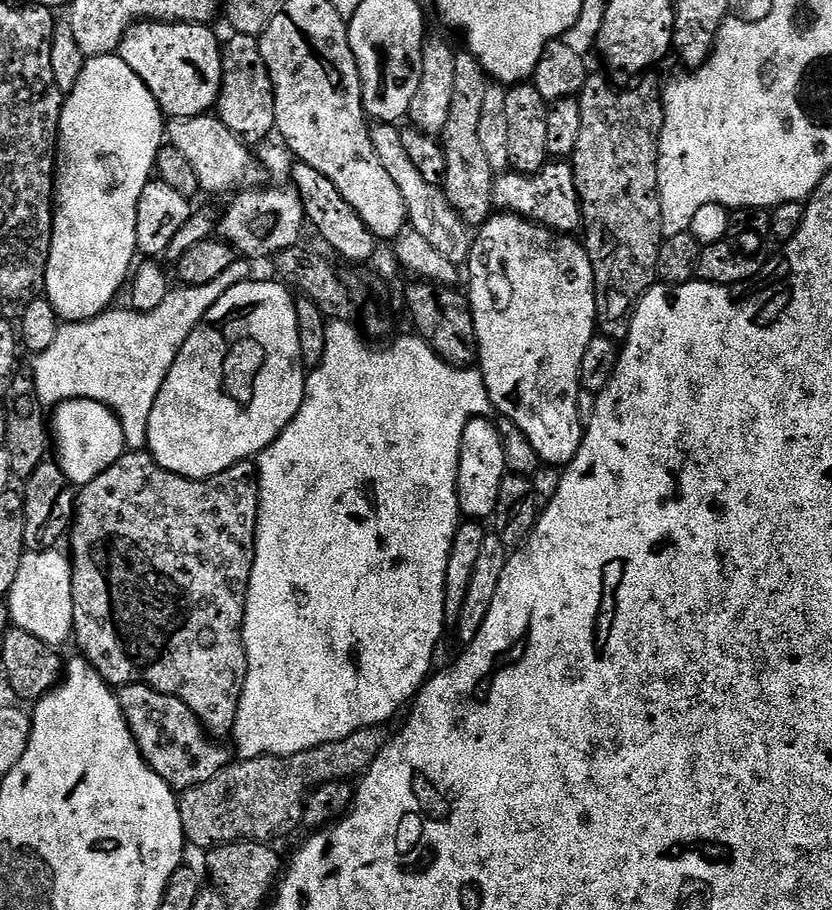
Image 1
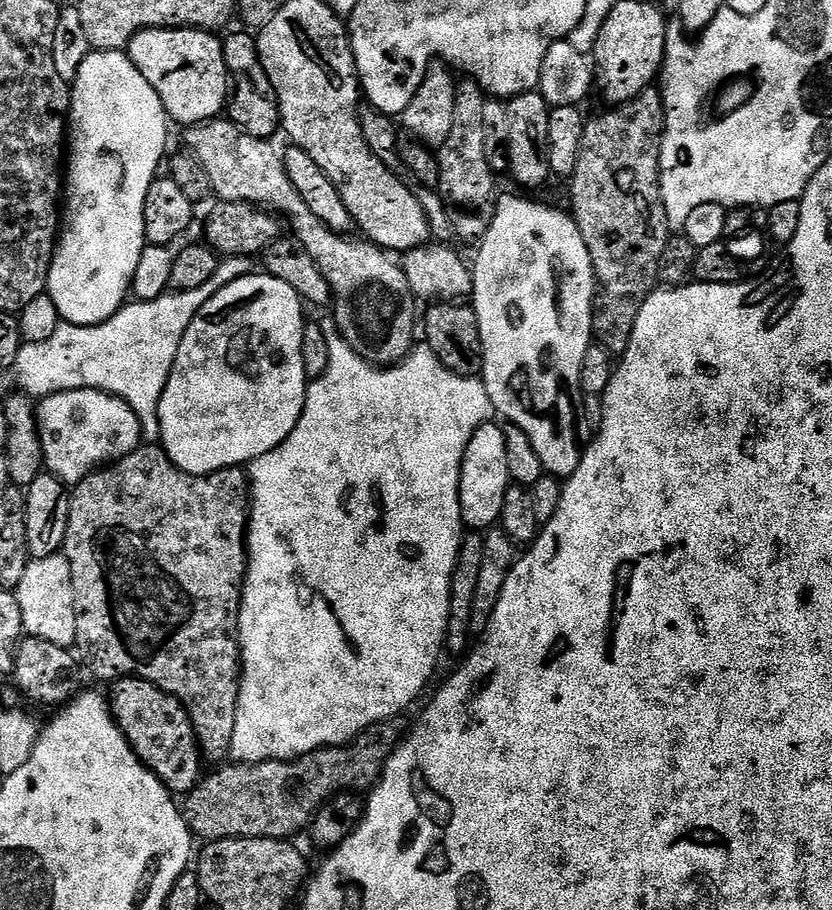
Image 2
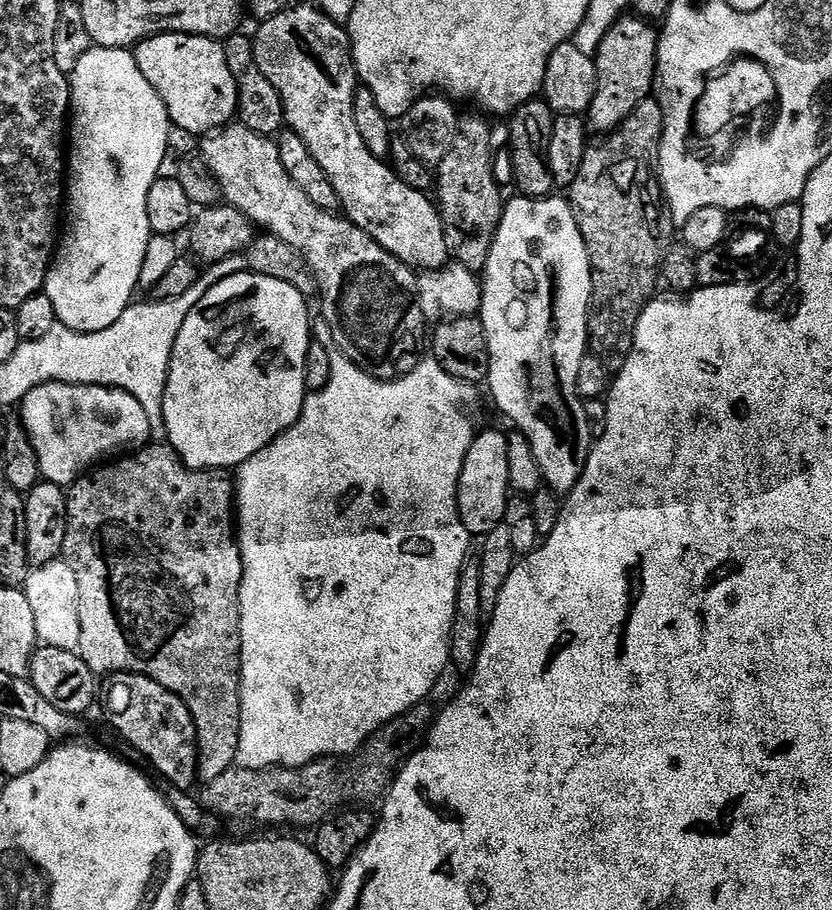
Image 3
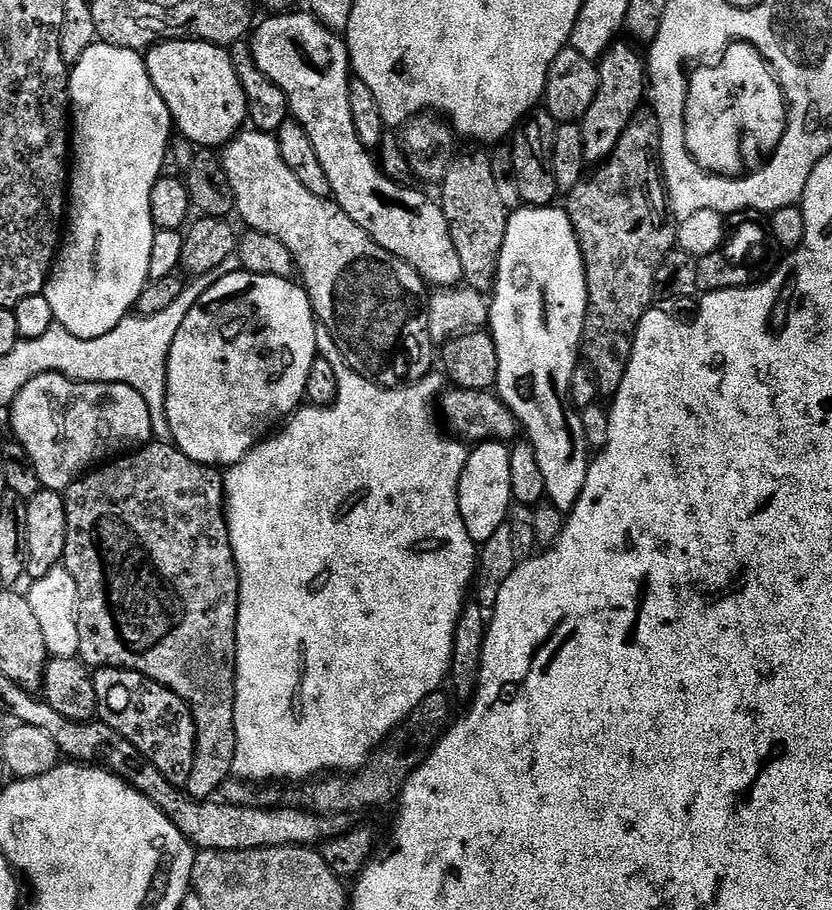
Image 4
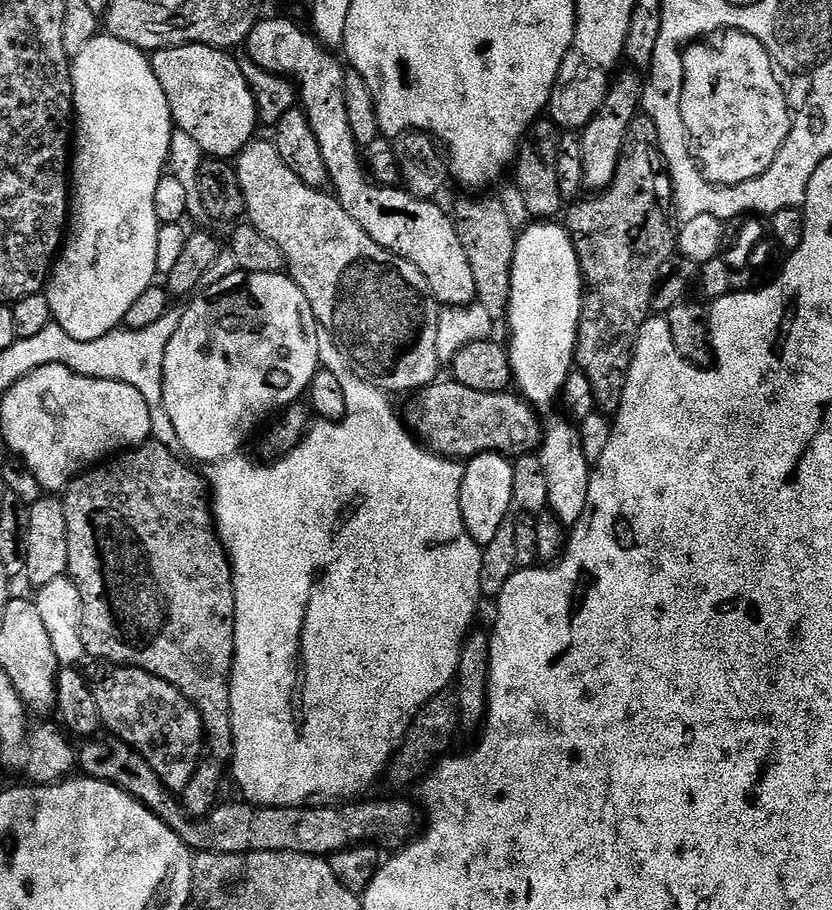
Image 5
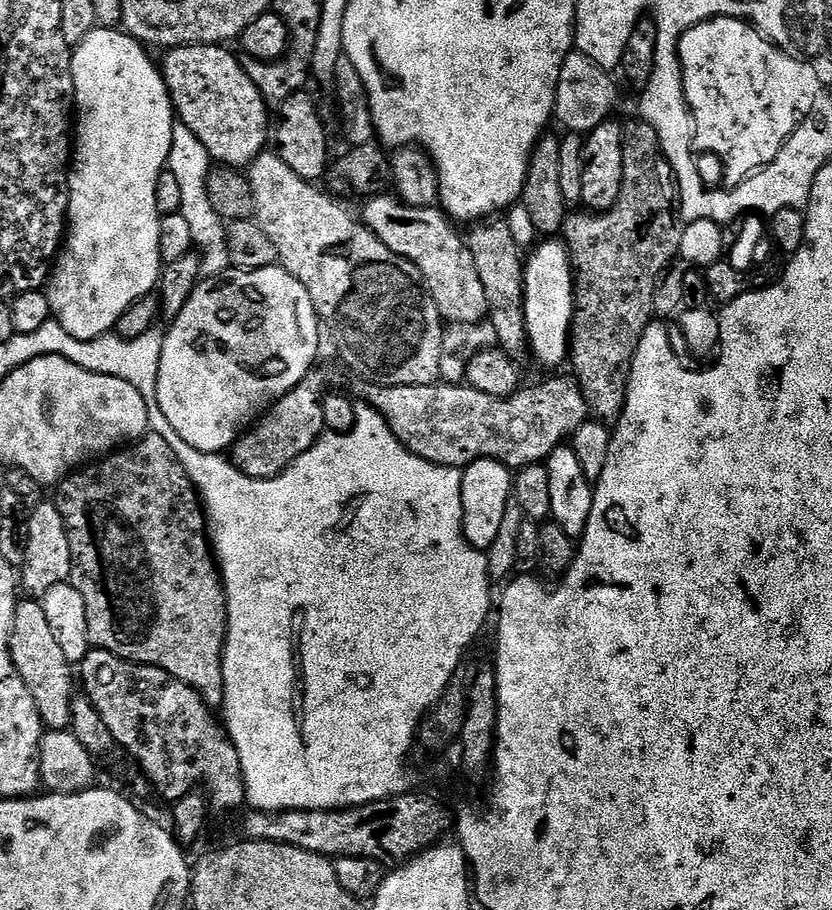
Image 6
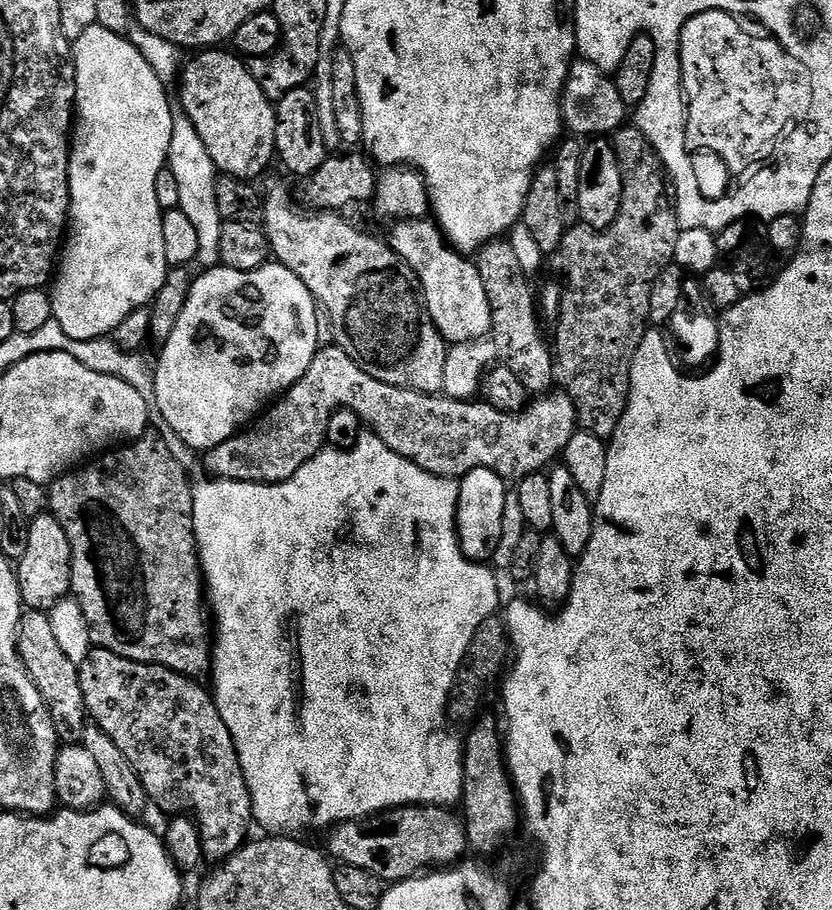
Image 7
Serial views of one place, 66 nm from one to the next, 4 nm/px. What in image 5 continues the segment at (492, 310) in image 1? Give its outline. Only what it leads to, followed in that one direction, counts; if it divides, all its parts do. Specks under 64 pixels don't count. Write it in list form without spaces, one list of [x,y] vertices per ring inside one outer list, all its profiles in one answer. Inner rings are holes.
[[[532,222],[517,235],[512,285],[506,309],[512,337],[506,340],[508,361],[512,367],[515,391],[533,408],[552,408],[561,399],[568,376],[574,370],[576,336],[580,332],[580,314],[584,310],[584,278],[580,275],[580,259],[574,250],[571,231],[560,222]],[[552,416],[549,420],[543,421],[538,455],[542,467],[546,469],[546,479],[550,485],[550,502],[548,503],[550,511],[564,525],[574,526],[583,518],[588,505],[593,465],[586,458],[586,450],[582,450],[579,427],[571,419],[568,420],[563,420],[560,416]]]

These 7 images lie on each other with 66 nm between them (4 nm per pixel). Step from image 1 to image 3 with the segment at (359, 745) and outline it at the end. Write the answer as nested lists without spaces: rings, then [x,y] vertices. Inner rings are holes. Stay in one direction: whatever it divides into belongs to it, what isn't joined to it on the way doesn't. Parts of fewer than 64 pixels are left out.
[[[428,706],[412,708],[404,716],[398,717],[394,726],[377,730],[351,758],[324,756],[321,760],[303,764],[301,768],[228,768],[226,774],[203,785],[204,793],[199,793],[198,799],[211,815],[221,821],[237,820],[240,824],[293,824],[296,828],[311,829],[339,813],[345,806],[372,806],[372,803],[375,805],[383,801],[392,787],[392,781],[396,779],[398,769],[424,743],[433,719],[433,709],[428,709]]]

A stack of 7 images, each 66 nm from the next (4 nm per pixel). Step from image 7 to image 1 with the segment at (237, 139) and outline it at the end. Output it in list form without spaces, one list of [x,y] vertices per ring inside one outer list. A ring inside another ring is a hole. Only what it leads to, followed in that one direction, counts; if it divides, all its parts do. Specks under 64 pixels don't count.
[[[150,20],[133,24],[118,49],[126,66],[146,82],[160,111],[168,118],[194,118],[211,113],[222,86],[221,41],[206,24],[165,24]]]

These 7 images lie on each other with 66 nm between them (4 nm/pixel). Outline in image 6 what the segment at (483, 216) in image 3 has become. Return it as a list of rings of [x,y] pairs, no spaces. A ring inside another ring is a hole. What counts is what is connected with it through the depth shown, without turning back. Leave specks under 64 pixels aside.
[[[492,218],[487,222],[475,225],[472,233],[467,233],[466,243],[474,258],[474,270],[478,270],[478,278],[482,278],[482,290],[486,290],[486,302],[490,313],[490,322],[494,326],[496,344],[506,355],[513,358],[528,356],[528,327],[524,313],[524,266],[525,257],[518,242],[514,242],[514,234],[507,223],[500,218]]]

